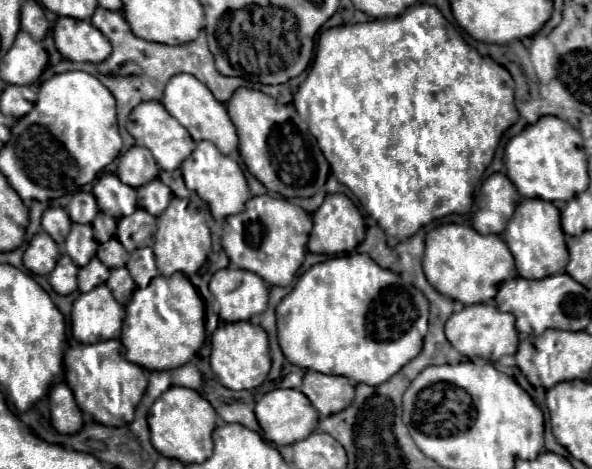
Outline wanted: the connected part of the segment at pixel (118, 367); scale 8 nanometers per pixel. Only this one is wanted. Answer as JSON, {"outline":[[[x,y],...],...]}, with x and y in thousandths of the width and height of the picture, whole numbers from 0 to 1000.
{"outline":[[[203,725],[115,742],[108,751],[108,810],[128,840],[135,874],[152,883],[159,900],[172,908],[216,908],[226,896],[230,861],[250,823],[247,789],[209,763],[209,738]]]}

